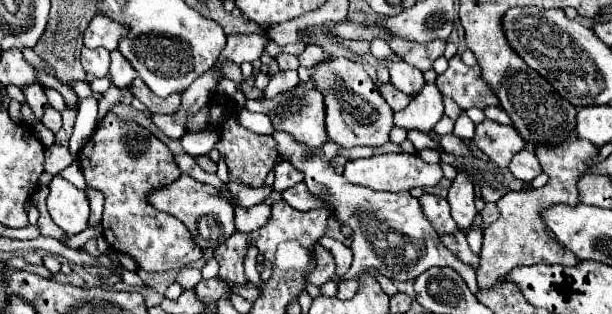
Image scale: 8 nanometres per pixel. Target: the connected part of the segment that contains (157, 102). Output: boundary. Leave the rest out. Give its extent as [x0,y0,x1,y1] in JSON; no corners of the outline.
[131,78,181,114]

